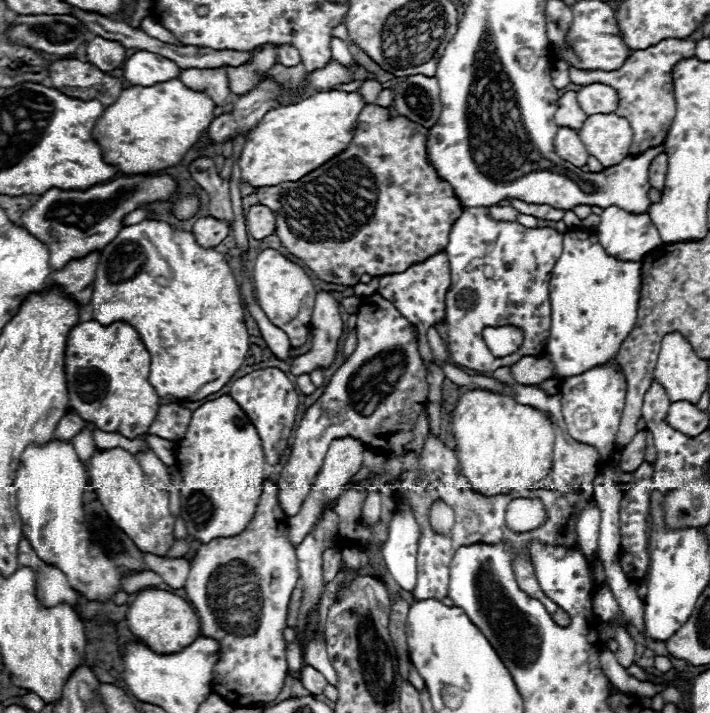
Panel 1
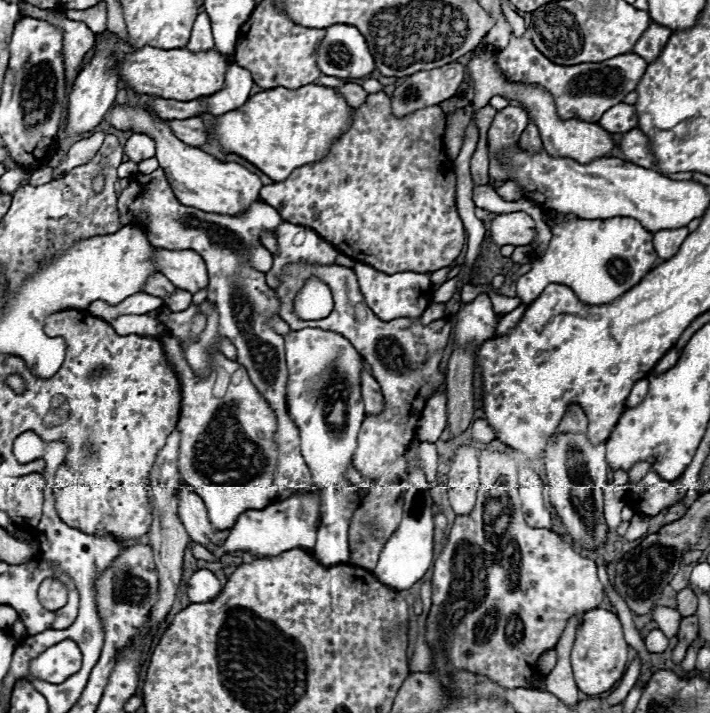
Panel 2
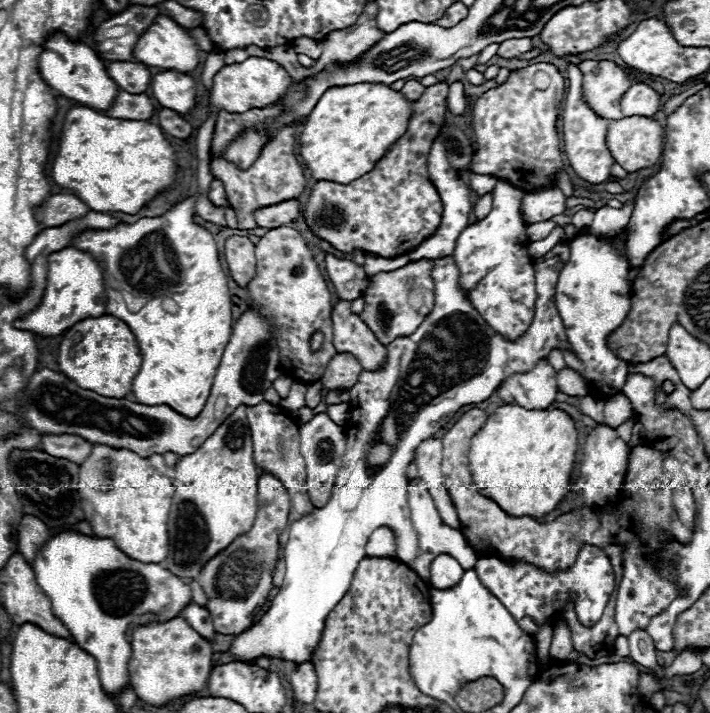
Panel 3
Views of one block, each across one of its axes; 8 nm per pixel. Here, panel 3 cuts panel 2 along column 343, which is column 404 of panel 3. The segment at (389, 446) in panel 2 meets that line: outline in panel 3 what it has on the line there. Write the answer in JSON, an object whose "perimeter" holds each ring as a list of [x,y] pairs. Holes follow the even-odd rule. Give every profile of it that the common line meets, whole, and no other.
{"perimeter":[[[416,260],[410,262],[394,272],[380,272],[368,280],[366,292],[364,292],[364,312],[360,314],[360,320],[374,332],[374,336],[382,344],[390,344],[398,336],[412,334],[422,320],[432,312],[434,308],[434,282],[430,278],[430,272],[434,268],[434,260]]]}

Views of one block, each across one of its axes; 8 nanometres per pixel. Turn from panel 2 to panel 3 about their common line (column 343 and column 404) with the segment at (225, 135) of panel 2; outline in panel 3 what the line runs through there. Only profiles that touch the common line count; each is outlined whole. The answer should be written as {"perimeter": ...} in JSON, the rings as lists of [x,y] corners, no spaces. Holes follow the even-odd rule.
{"perimeter":[[[350,84],[328,88],[312,108],[300,134],[300,156],[312,178],[348,184],[370,172],[392,144],[404,136],[412,102],[386,84]]]}

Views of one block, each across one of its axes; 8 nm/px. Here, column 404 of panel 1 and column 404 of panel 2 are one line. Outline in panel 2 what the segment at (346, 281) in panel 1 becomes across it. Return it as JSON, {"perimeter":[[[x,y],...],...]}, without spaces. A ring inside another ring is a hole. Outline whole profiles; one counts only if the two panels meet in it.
{"perimeter":[[[372,92],[366,98],[366,102],[358,108],[352,108],[350,114],[352,114],[350,128],[338,140],[334,140],[334,144],[330,146],[330,152],[322,160],[318,160],[318,164],[306,164],[302,168],[296,168],[284,182],[274,182],[274,184],[262,186],[260,198],[266,204],[270,204],[272,208],[276,208],[286,222],[300,224],[300,226],[306,226],[306,228],[318,232],[318,236],[322,236],[326,242],[334,244],[342,254],[350,256],[356,262],[364,262],[364,264],[368,264],[368,266],[372,266],[380,272],[386,272],[386,274],[396,274],[396,272],[402,272],[402,270],[434,272],[434,270],[440,270],[444,266],[450,266],[464,248],[466,230],[462,226],[462,220],[460,220],[458,208],[456,208],[456,176],[454,176],[454,170],[452,170],[452,160],[448,160],[448,156],[444,152],[444,144],[442,144],[444,118],[442,118],[440,106],[428,106],[428,108],[422,108],[414,114],[404,116],[404,118],[396,118],[396,116],[392,116],[388,96],[384,92]]]}

